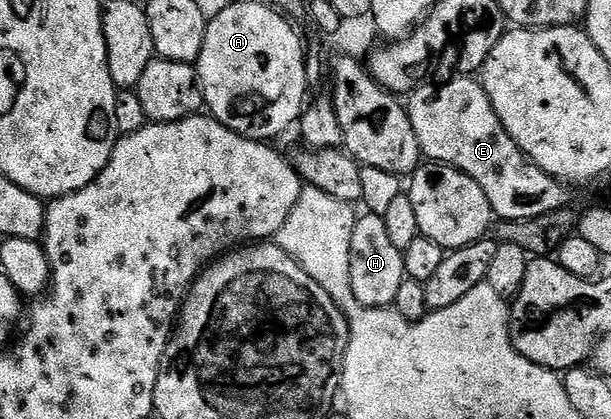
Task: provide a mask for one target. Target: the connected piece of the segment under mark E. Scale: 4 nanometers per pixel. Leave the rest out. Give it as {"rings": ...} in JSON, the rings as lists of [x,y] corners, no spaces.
{"rings":[[[467,76],[441,84],[423,84],[409,95],[408,109],[423,155],[431,163],[451,166],[476,180],[499,219],[511,222],[544,216],[569,203],[567,183],[548,176],[508,136],[481,81]]]}

